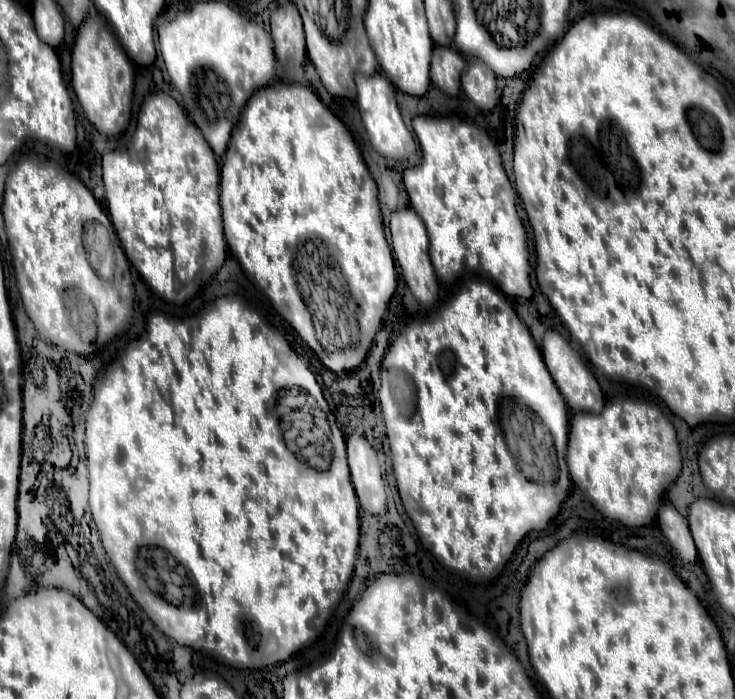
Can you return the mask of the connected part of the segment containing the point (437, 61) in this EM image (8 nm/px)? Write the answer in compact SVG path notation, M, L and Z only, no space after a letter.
M434 46L430 80L446 94L456 96L460 92L460 74L466 70L466 60L462 54L446 46Z

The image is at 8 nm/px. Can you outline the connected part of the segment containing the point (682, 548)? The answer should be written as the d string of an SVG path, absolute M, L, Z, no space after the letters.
M670 500L662 502L662 506L660 506L660 510L658 510L658 524L660 524L664 536L668 538L670 546L680 554L682 560L694 562L698 558L698 550L696 550L694 538L692 538L692 534L688 530L688 522L674 508L674 504Z

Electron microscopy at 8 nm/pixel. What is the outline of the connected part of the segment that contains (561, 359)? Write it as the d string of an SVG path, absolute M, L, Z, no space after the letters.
M548 330L544 334L544 340L542 340L542 356L544 356L544 362L558 386L558 390L562 392L562 396L566 398L570 410L592 410L592 412L600 412L604 408L604 396L602 396L602 390L600 390L600 384L598 380L594 378L590 366L582 360L580 352L576 352L570 342L556 330Z

